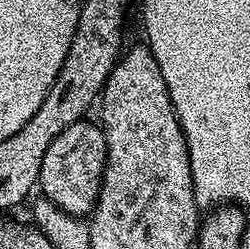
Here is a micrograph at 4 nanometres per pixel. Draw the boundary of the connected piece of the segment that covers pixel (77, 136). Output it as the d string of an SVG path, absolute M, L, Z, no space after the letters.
M79 121L68 125L44 153L40 165L37 186L42 187L41 194L67 213L77 217L86 217L93 212L98 202L98 186L102 184L102 174L106 165L105 133L97 122Z

